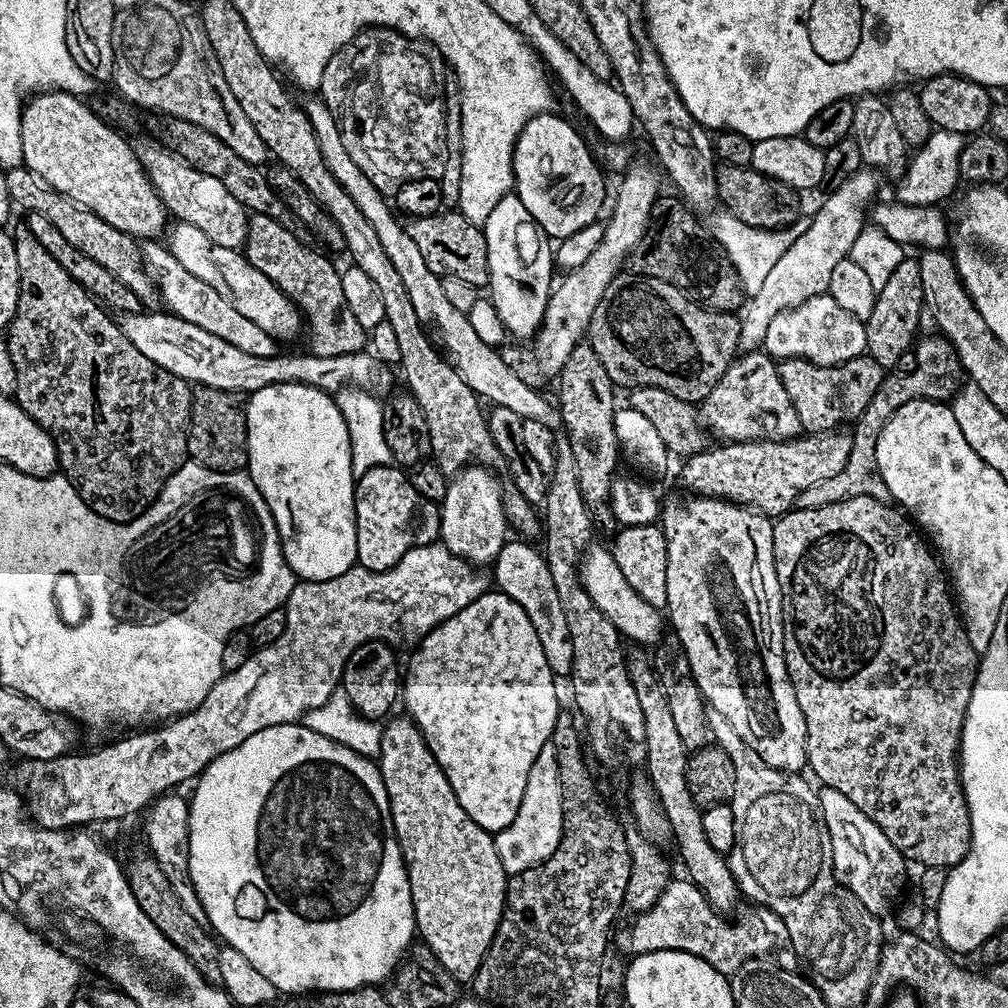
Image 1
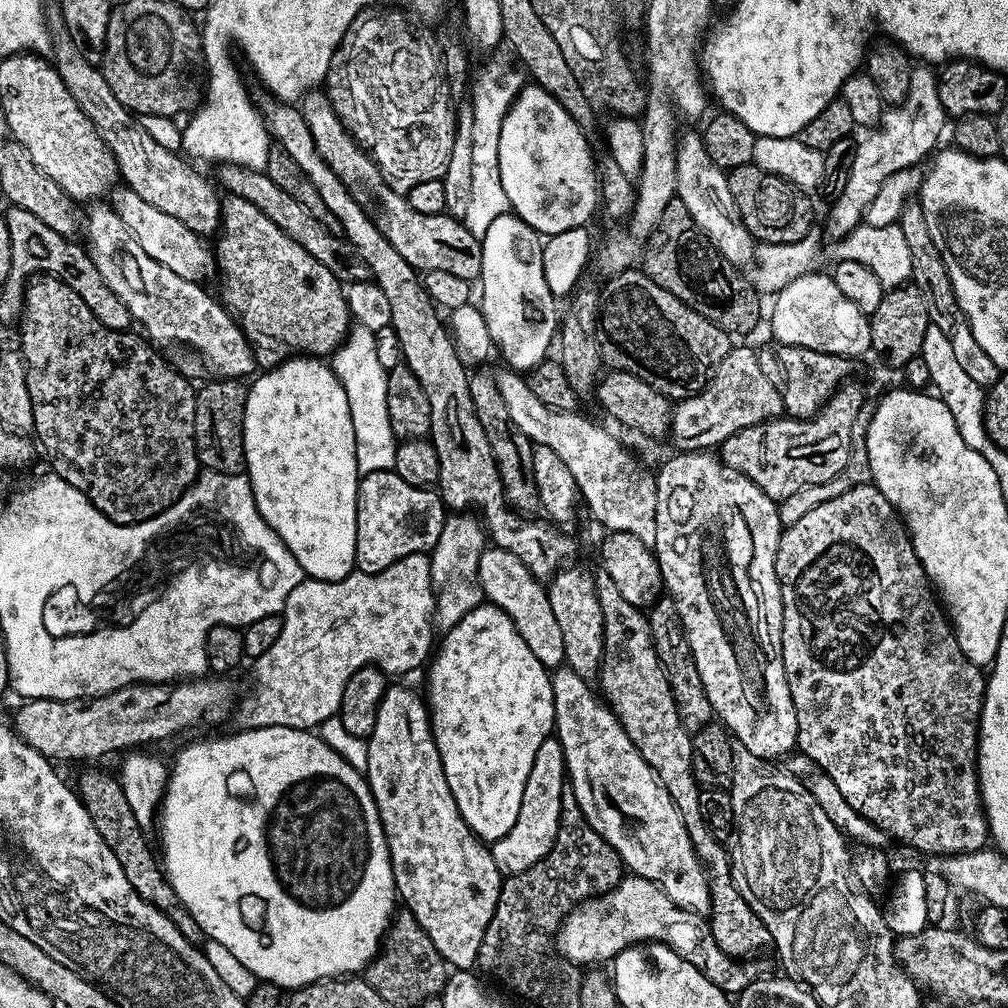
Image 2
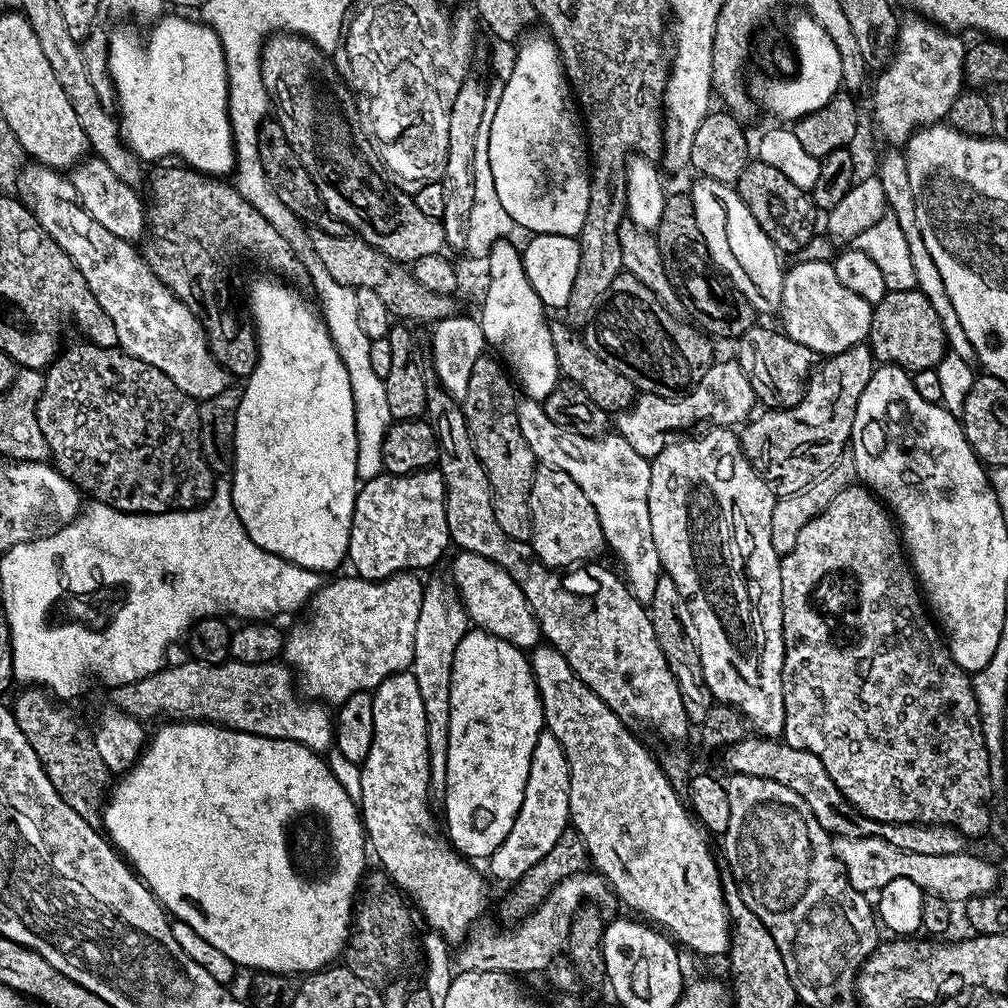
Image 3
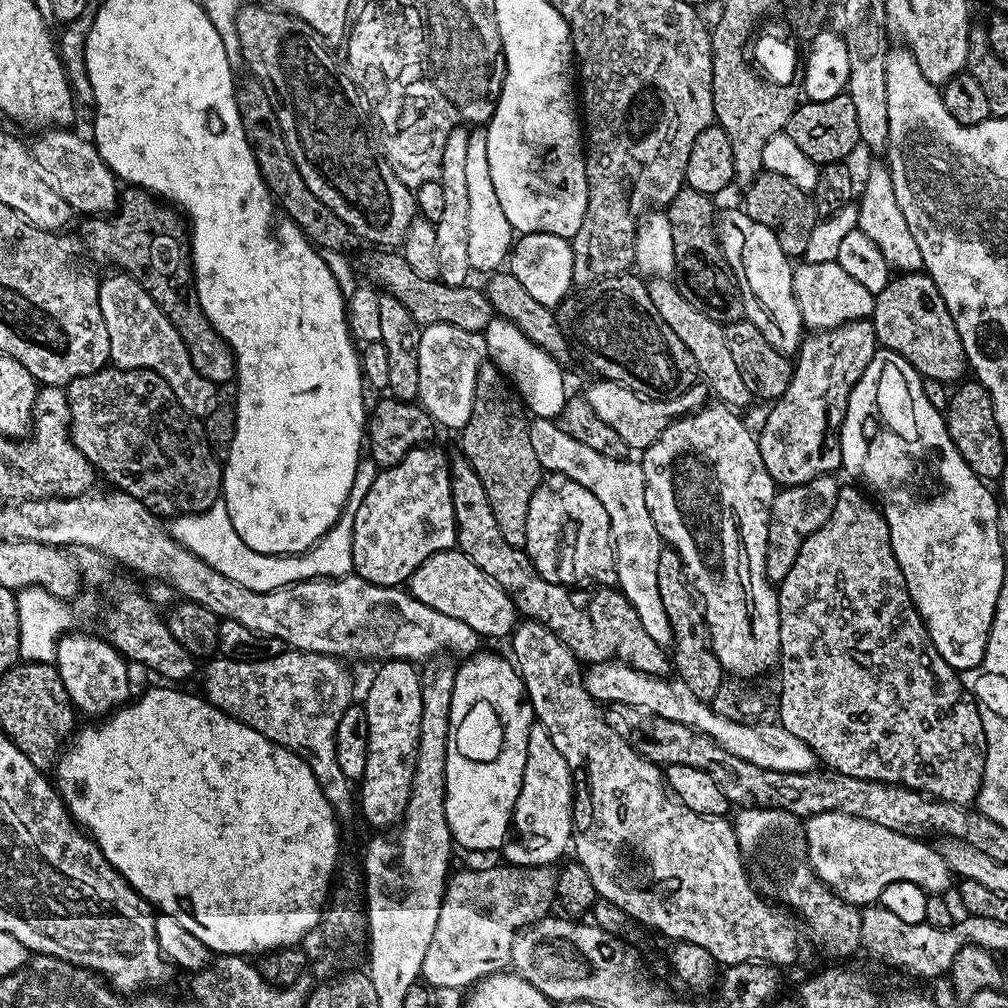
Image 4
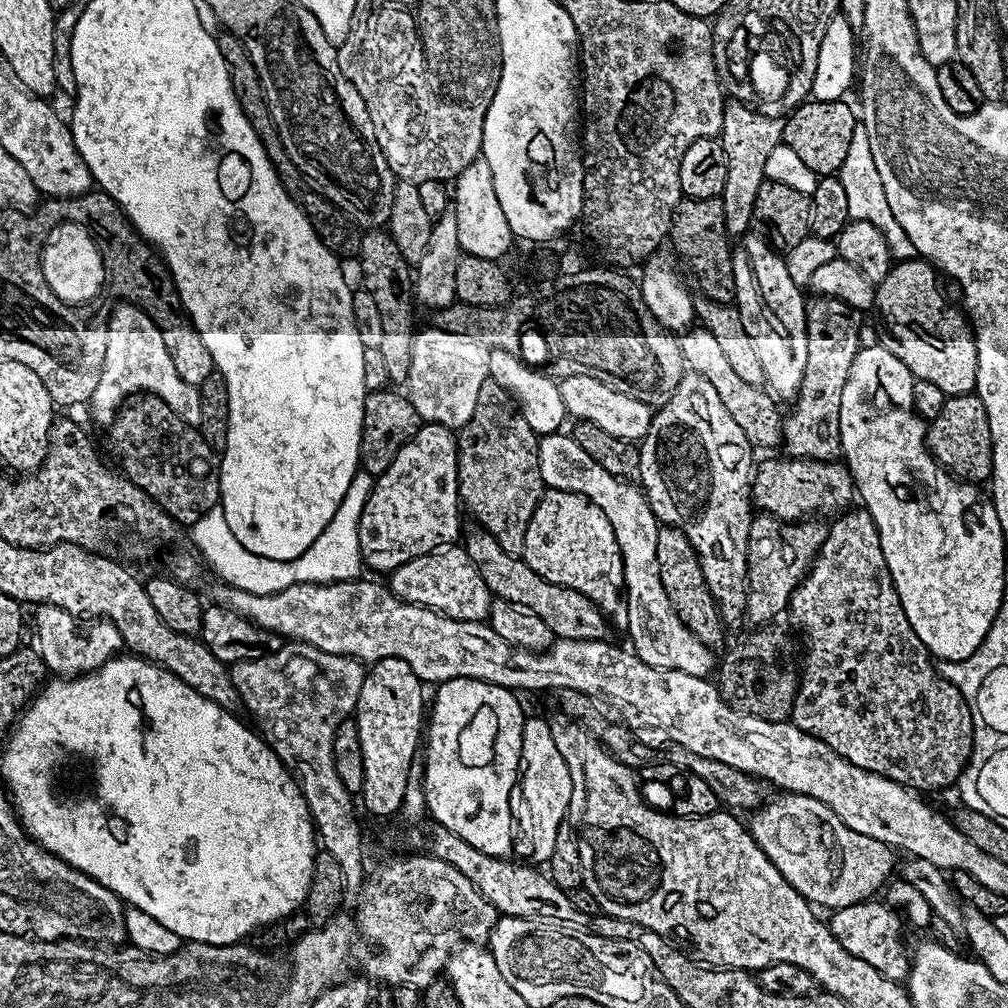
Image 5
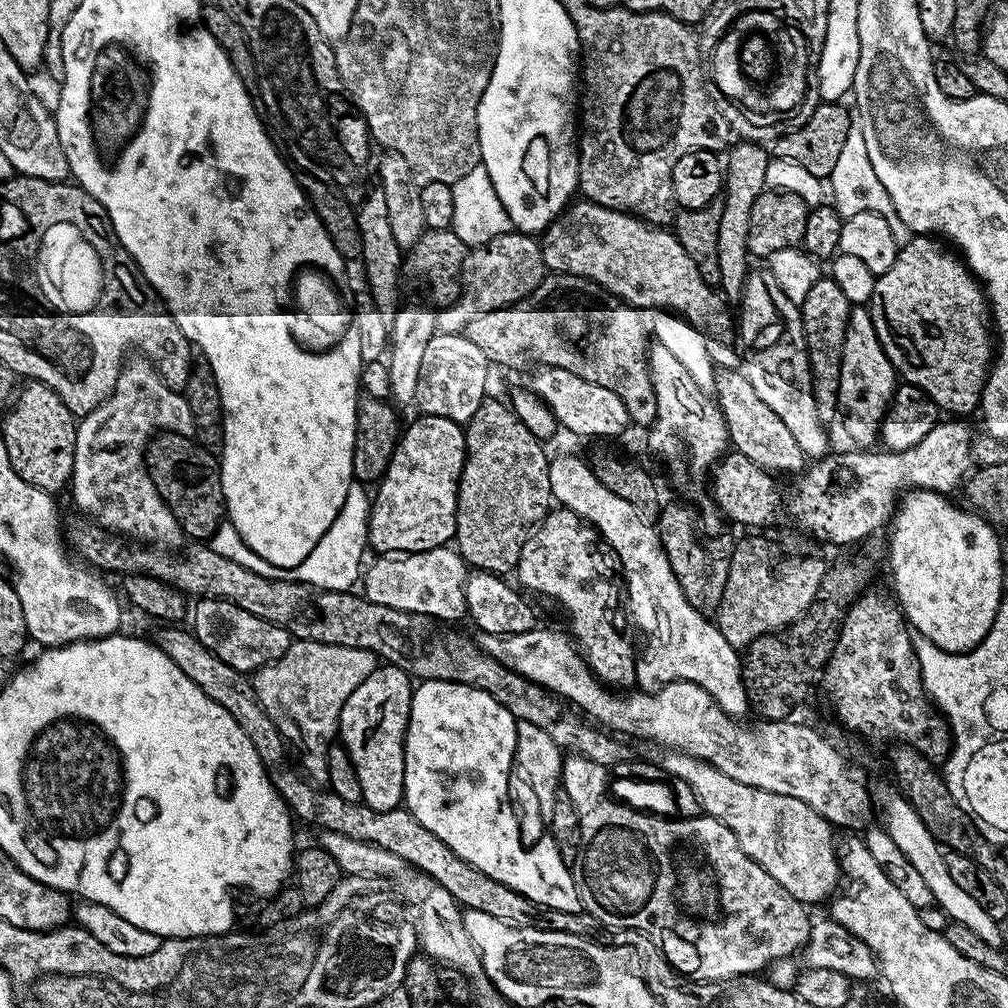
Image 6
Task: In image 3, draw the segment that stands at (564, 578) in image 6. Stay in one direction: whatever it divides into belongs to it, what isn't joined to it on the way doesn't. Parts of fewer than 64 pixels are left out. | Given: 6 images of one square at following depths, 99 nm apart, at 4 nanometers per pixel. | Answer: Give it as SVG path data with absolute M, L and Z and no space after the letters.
M537 467L530 490L530 514L532 515L532 551L542 563L553 570L565 570L571 564L592 560L605 547L604 531L598 522L590 498L582 494L582 486L557 468Z

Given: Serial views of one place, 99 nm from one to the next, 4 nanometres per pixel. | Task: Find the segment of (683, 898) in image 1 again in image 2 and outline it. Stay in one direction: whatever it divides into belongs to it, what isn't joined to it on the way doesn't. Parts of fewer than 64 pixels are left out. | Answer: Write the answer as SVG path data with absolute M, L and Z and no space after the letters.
M631 874L621 877L619 883L600 896L594 896L576 905L560 923L560 928L554 937L557 953L564 959L578 966L596 966L613 961L621 951L635 943L661 942L677 951L679 956L698 968L710 982L713 982L729 996L739 995L742 989L755 979L751 963L737 962L733 957L725 954L713 940L712 929L707 919L699 912L686 911L672 902L668 895L656 884L641 876Z

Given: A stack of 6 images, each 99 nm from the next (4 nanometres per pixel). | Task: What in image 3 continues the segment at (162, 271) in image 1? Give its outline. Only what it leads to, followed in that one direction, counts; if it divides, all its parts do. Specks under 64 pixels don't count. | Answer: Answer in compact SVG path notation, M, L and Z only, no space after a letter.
M35 162L25 163L20 170L20 177L16 179L15 191L34 214L42 230L46 230L46 234L50 234L50 238L58 242L58 246L71 258L82 278L86 278L90 294L94 294L98 306L110 318L110 322L114 322L116 343L121 352L129 352L134 358L162 370L168 375L170 382L178 386L178 390L182 390L197 402L209 400L214 394L231 385L231 374L208 349L206 332L193 307L180 301L171 289L163 284L159 276L152 272L145 257L139 251L136 253L137 245L133 241L118 238L118 234L110 234L106 226L90 218L74 190L71 179L63 171Z

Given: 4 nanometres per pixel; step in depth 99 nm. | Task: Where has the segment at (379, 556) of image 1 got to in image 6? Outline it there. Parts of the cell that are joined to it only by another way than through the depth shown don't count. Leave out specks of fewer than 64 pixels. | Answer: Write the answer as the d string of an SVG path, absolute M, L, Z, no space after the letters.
M417 415L417 420L412 425L403 429L399 442L396 444L394 454L390 458L390 466L385 470L384 477L375 485L374 495L370 500L368 513L368 548L376 554L407 554L410 552L425 552L435 548L445 547L456 534L456 499L458 498L458 486L460 475L464 465L464 428L450 418L441 416Z

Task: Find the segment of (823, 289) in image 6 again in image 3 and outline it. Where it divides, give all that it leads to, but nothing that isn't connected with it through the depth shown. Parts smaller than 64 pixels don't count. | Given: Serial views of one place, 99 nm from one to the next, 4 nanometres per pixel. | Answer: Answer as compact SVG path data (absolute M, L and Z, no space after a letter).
M867 343L850 346L850 350L842 350L838 354L821 359L815 365L805 386L803 398L793 408L761 411L760 417L757 415L749 419L739 429L740 445L746 458L752 463L754 470L758 470L758 474L774 486L777 497L802 491L835 466L839 456L849 447L854 414L858 410L858 398L862 398L862 390L866 390L866 382L870 382L873 371L874 357L871 347Z

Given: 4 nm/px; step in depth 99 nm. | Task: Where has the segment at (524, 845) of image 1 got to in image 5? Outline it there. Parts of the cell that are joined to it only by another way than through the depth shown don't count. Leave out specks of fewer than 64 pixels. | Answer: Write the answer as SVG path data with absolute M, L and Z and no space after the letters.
M529 715L522 726L522 750L520 751L520 763L522 775L518 780L519 791L524 791L524 804L528 807L528 824L532 827L532 856L536 862L547 862L554 854L554 838L558 838L558 830L565 823L568 816L568 807L572 797L572 779L566 762L562 762L562 754L558 754L558 746L554 746L552 737L552 725L540 716Z

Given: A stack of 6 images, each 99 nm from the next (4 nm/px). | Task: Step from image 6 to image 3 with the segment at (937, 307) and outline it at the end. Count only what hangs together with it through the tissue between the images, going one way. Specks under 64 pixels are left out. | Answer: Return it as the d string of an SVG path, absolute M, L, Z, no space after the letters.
M916 288L887 292L872 309L872 329L867 338L873 357L880 364L894 364L909 373L935 368L945 354L946 341L942 322L926 298Z

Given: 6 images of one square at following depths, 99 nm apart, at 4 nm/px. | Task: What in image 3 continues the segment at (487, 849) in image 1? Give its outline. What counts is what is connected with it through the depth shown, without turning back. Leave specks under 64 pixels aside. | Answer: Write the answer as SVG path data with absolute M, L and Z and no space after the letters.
M412 671L395 672L393 676L388 676L372 692L372 705L374 742L360 770L362 798L358 802L367 843L374 856L376 851L381 866L388 871L387 879L401 889L409 888L416 896L416 904L420 907L421 914L428 919L427 927L448 942L463 941L481 919L479 916L488 900L488 888L484 885L483 874L476 869L479 867L471 859L461 856L441 833L441 837L436 833L436 820L432 817L431 806L428 805L432 771L428 769L426 710L422 710L422 694Z

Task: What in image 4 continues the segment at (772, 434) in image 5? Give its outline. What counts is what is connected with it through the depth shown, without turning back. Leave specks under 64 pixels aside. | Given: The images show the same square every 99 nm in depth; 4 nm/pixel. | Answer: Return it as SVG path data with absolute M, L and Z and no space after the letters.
M651 277L647 281L647 286L654 308L661 315L662 320L670 326L670 330L674 331L674 334L677 334L678 338L685 343L686 348L690 350L696 362L697 373L711 388L713 395L721 403L736 410L741 410L740 408L751 404L752 394L746 388L738 365L732 360L732 354L728 349L725 327L714 322L707 314L687 302L679 287L667 277Z

